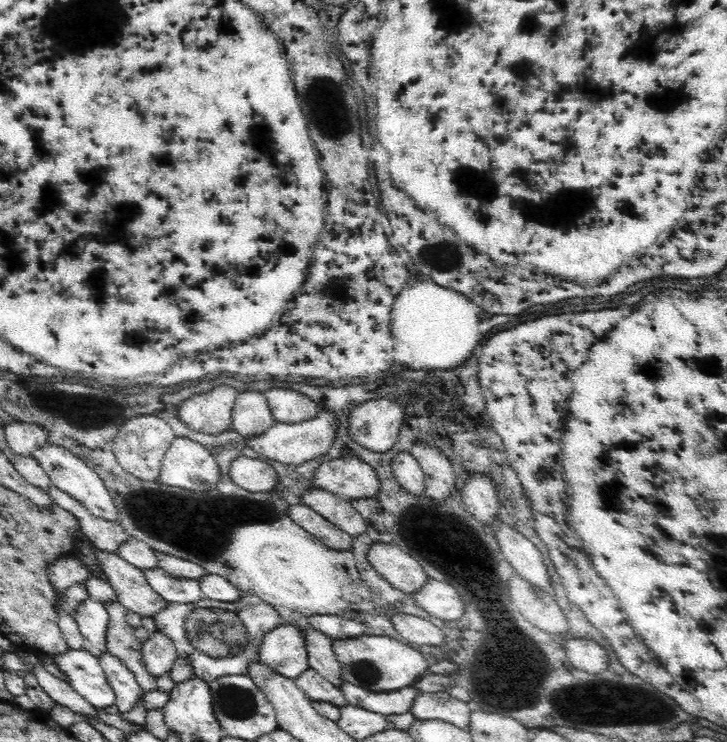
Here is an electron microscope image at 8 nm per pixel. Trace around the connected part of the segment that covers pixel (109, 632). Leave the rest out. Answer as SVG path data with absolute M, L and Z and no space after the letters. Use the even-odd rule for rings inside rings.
M118 600L104 602L109 614L106 629L106 648L134 673L137 683L144 693L157 690L155 676L146 669L142 654L143 642L133 633L133 626L126 621L126 611Z

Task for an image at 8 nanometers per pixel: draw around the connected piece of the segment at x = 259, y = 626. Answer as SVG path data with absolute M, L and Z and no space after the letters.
M241 594L236 602L220 604L217 600L204 597L192 604L168 603L164 610L153 616L156 629L169 636L175 644L178 658L183 658L194 667L194 674L206 681L228 674L246 675L247 667L254 658L259 658L259 648L267 632L281 624L281 616L273 606L254 595Z

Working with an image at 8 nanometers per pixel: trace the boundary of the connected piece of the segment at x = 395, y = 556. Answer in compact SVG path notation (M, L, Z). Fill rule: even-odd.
M371 544L366 552L366 559L382 579L409 595L420 590L427 579L421 564L392 544Z

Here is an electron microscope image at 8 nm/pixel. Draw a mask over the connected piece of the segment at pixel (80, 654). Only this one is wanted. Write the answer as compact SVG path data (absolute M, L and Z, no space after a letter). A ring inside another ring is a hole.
M82 647L67 653L51 655L56 667L66 675L67 682L92 706L104 709L115 704L115 692L107 681L97 657Z

